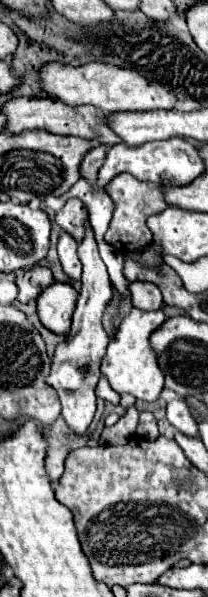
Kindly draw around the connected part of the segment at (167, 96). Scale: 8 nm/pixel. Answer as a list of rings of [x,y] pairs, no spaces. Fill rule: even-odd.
[[[89,62],[79,68],[73,68],[67,64],[47,64],[41,70],[41,80],[43,80],[43,90],[49,96],[59,98],[69,106],[91,104],[105,114],[171,110],[175,108],[175,102],[177,102],[177,96],[169,92],[163,84],[145,80],[145,76],[141,76],[135,70],[117,68],[113,64],[103,64],[103,62]]]

